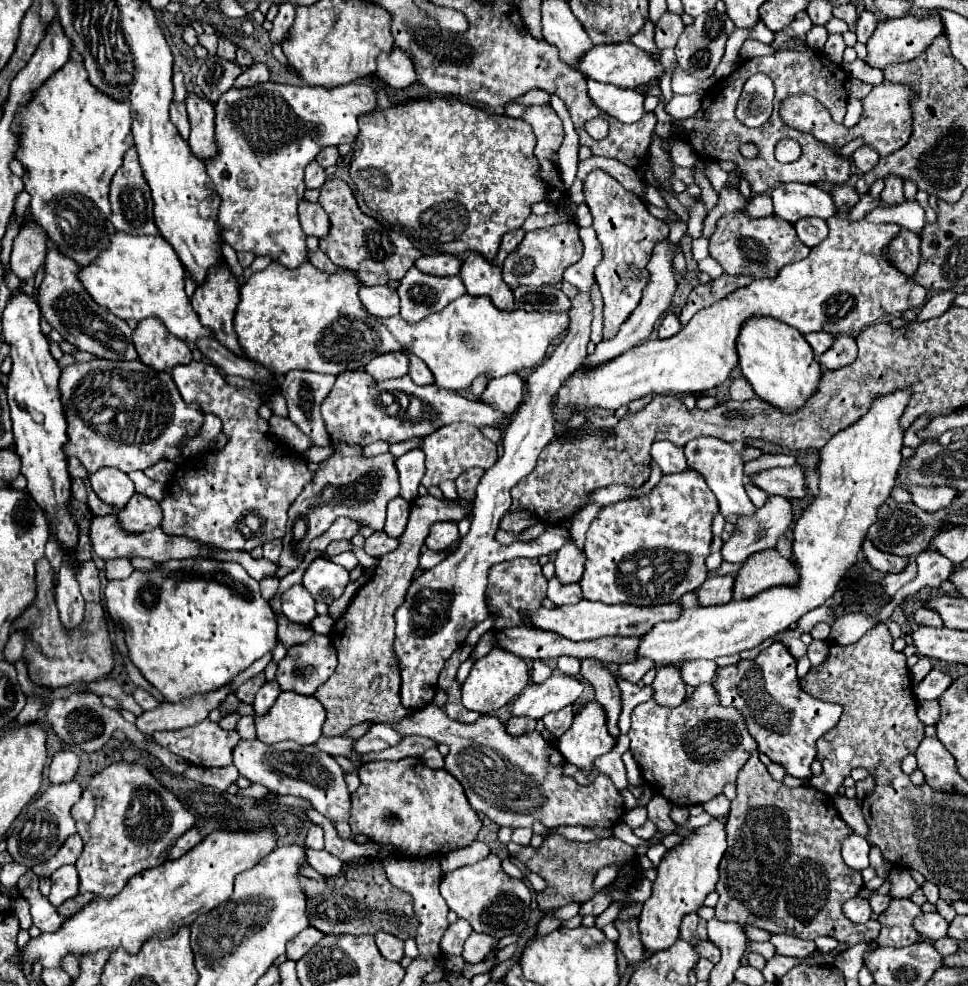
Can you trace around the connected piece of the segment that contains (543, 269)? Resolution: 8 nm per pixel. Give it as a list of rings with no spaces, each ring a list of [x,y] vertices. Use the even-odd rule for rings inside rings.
[[[573,222],[551,226],[545,230],[527,232],[523,242],[505,258],[503,262],[503,280],[507,286],[519,288],[519,286],[545,286],[545,284],[559,284],[563,278],[563,270],[571,264],[575,264],[583,256],[583,244],[579,240],[579,226]]]

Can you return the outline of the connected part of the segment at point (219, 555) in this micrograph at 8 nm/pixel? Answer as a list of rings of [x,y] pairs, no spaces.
[[[215,550],[213,554],[209,554],[209,558],[239,562],[249,572],[249,576],[255,578],[255,580],[261,580],[265,576],[275,576],[275,570],[277,570],[277,564],[273,564],[265,558],[255,560],[255,558],[251,558],[249,552],[219,552],[219,550]]]

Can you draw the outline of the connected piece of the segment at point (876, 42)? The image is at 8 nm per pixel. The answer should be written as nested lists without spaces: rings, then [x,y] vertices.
[[[903,16],[903,18],[895,18],[895,20],[889,20],[889,22],[877,24],[873,36],[867,40],[865,64],[871,66],[871,68],[883,70],[887,64],[913,60],[921,52],[925,52],[925,48],[941,32],[943,32],[943,24],[941,24],[941,20],[937,16],[929,16],[929,18],[923,18],[923,20],[917,20],[917,18],[911,18],[911,16]]]

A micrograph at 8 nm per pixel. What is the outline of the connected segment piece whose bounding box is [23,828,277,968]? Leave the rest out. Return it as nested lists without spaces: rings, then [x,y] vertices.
[[[255,828],[255,832],[211,832],[181,858],[133,876],[115,898],[97,898],[93,904],[89,902],[83,910],[67,918],[57,932],[43,932],[39,938],[33,938],[23,948],[25,960],[41,960],[43,966],[61,968],[61,958],[67,952],[83,956],[99,948],[113,952],[121,946],[135,954],[151,936],[169,938],[181,926],[189,926],[199,914],[227,902],[233,892],[235,876],[253,868],[261,858],[273,852],[275,842],[277,838],[269,828]]]

